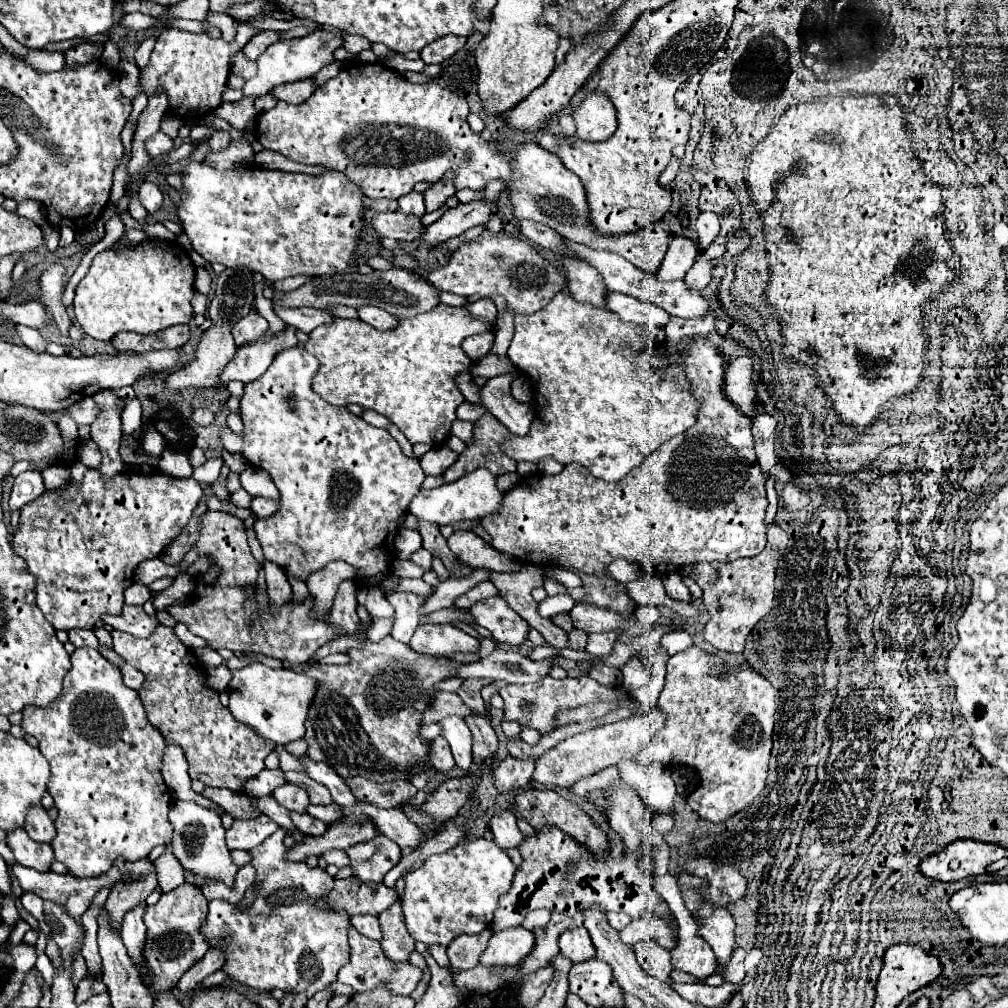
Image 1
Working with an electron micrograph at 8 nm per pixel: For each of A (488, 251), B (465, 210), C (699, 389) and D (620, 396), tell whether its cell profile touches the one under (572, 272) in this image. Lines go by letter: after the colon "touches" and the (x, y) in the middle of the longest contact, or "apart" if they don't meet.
A: touches (566, 280)
B: apart
C: apart
D: touches (584, 303)

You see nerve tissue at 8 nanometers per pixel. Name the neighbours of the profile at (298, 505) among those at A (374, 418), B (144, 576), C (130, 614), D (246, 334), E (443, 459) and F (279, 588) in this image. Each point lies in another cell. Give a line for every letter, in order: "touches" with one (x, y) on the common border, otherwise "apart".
A: touches (371, 424)
B: apart
C: apart
D: apart
E: touches (421, 467)
F: touches (277, 565)

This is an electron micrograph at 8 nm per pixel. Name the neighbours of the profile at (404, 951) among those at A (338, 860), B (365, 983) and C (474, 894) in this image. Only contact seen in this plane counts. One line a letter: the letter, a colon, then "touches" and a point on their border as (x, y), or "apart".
A: apart
B: touches (390, 959)
C: touches (405, 924)

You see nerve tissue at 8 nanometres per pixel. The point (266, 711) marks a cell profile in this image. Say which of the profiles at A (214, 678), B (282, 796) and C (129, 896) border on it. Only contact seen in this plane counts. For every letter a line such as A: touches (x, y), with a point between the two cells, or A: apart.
A: touches (229, 680)
B: apart
C: apart

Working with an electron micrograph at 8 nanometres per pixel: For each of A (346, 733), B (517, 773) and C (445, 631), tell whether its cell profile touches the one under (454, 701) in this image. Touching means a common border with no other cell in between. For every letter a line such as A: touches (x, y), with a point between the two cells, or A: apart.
A: touches (429, 708)
B: apart
C: apart

